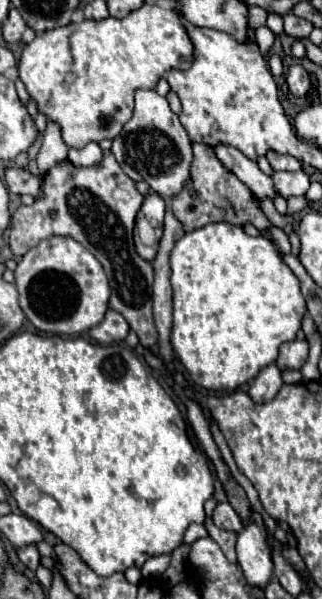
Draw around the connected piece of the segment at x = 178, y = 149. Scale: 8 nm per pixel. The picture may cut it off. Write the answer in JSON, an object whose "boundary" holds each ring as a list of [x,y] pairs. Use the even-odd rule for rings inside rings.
{"boundary":[[[155,90],[135,92],[133,118],[123,126],[121,134],[113,140],[111,152],[115,154],[123,172],[135,182],[145,180],[157,194],[175,196],[189,180],[189,168],[193,160],[191,140],[179,122],[179,116],[171,112],[167,100]]]}

